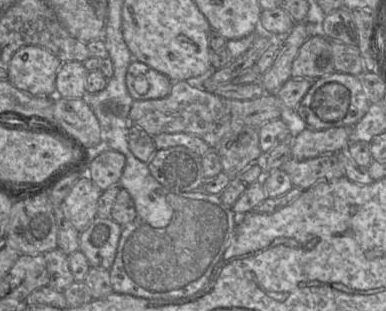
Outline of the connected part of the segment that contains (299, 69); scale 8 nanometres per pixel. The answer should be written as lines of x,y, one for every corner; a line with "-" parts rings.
321,35
309,37
292,63
291,78
316,80
335,72
330,41

